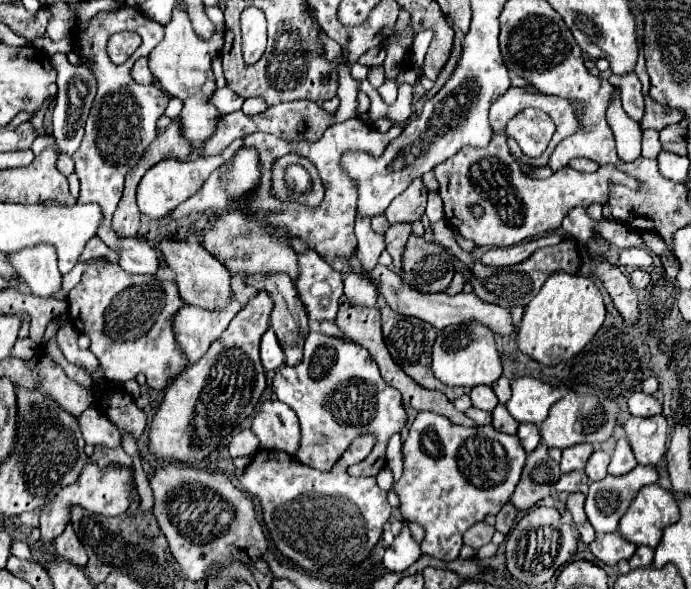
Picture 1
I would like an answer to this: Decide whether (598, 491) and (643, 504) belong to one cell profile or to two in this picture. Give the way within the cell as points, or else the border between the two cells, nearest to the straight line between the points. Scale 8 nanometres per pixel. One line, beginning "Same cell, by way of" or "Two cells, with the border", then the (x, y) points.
Two cells, with the border (618, 532), (621, 518), (628, 512), (639, 490), (649, 484), (657, 483)

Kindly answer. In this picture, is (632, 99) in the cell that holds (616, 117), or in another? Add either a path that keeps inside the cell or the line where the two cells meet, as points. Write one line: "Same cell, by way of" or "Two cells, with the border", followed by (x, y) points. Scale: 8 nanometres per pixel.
Two cells, with the border (614, 87), (618, 87), (620, 91), (622, 107), (627, 116), (630, 116), (633, 120), (640, 121)

